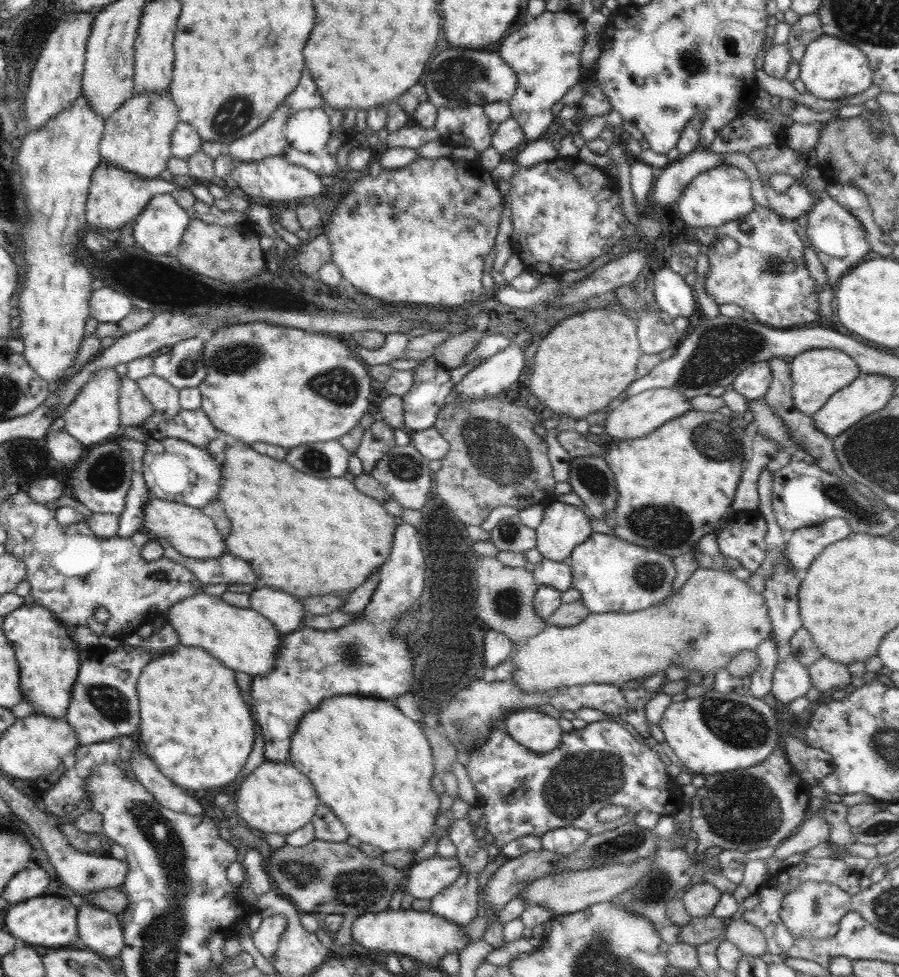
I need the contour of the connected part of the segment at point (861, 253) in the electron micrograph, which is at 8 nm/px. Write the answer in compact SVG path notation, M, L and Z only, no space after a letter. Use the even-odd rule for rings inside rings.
M825 193L814 204L814 207L807 212L806 234L810 240L810 246L818 255L824 272L828 277L826 290L834 288L840 277L844 276L847 271L858 264L858 260L866 258L866 254L870 252L870 243L866 239L866 231L862 227L862 223L848 210L840 207L838 202L829 198Z

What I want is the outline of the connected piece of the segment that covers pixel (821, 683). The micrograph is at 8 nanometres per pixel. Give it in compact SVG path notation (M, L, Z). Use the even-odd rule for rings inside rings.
M824 656L807 667L813 688L825 693L837 693L843 688L851 688L852 675L848 667Z

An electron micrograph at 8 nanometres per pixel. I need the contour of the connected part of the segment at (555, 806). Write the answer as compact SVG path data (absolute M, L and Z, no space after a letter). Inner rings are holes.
M602 720L590 722L584 728L574 728L570 732L566 732L563 735L560 744L548 753L534 752L533 750L522 746L519 742L516 742L516 740L514 740L502 728L492 728L492 732L488 735L488 739L486 739L482 745L478 745L478 747L474 747L474 749L470 751L470 754L468 755L468 765L466 765L465 768L468 772L468 776L470 776L472 786L476 788L476 805L482 806L482 810L484 810L483 815L487 822L486 831L484 833L487 833L492 838L492 842L498 848L502 848L505 844L512 841L512 839L520 838L520 835L542 836L549 830L557 828L574 827L585 830L589 835L600 834L626 823L634 823L638 811L644 809L658 813L659 815L675 814L675 812L678 812L684 805L686 805L686 800L684 800L682 791L678 790L679 785L676 784L674 778L666 773L665 766L666 765L662 760L660 760L659 753L656 752L654 748L651 749L641 742L638 742L638 740L632 736L626 728L616 723L616 721ZM608 806L622 806L622 808L626 810L626 813L612 821L600 821L600 819L598 819L598 812L600 812L602 808L608 808Z

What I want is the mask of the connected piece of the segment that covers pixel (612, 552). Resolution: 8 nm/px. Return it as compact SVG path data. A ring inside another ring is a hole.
M593 532L575 550L568 564L572 568L572 588L582 594L581 601L590 612L630 613L650 608L673 591L676 576L673 559L658 552L625 542L613 535Z

